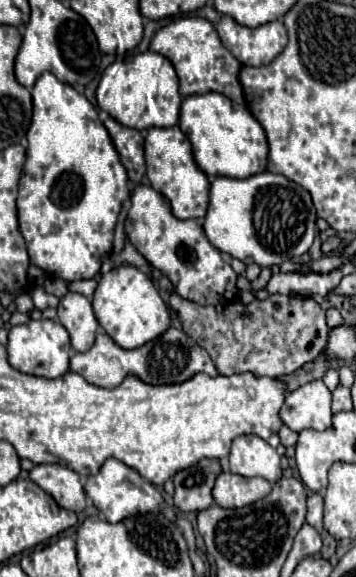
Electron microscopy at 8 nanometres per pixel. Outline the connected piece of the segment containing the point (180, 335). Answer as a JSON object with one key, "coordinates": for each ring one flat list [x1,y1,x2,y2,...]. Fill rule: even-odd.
{"coordinates":[[175,326,167,328,159,338,135,350,125,350,117,346,109,334,99,332,91,350,75,352,71,356,71,372,81,374,89,384,101,388,115,388,125,376,137,376,145,384,183,384,195,374,217,376,215,364,211,362,207,352,199,348,199,344,195,344,183,330,177,330]]}

